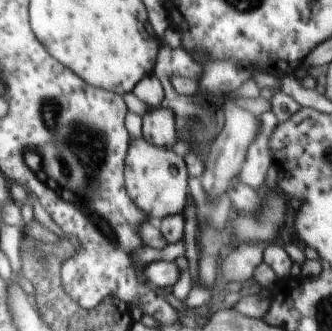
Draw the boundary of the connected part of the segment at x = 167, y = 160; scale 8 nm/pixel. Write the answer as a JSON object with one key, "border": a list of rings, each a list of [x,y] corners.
{"border":[[[141,137],[130,143],[126,183],[133,201],[158,224],[163,218],[183,213],[189,195],[189,169],[174,147],[157,146]]]}

